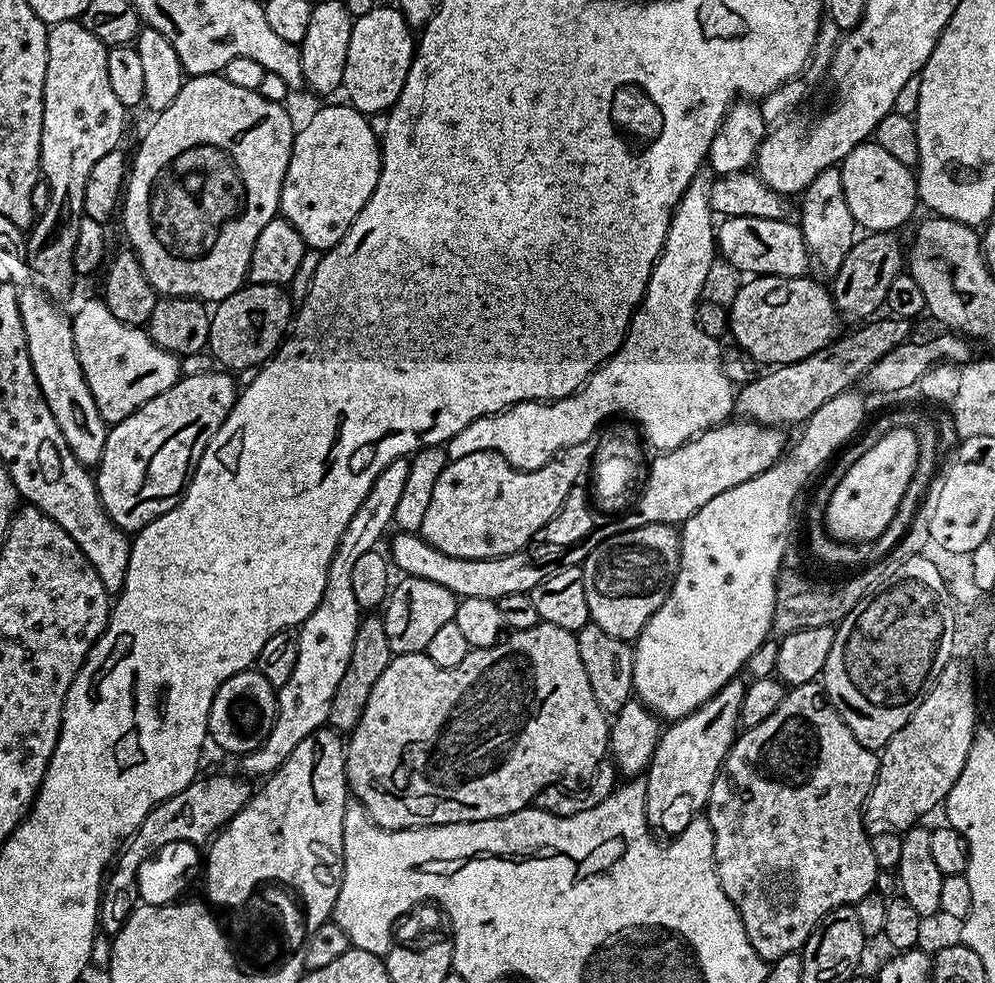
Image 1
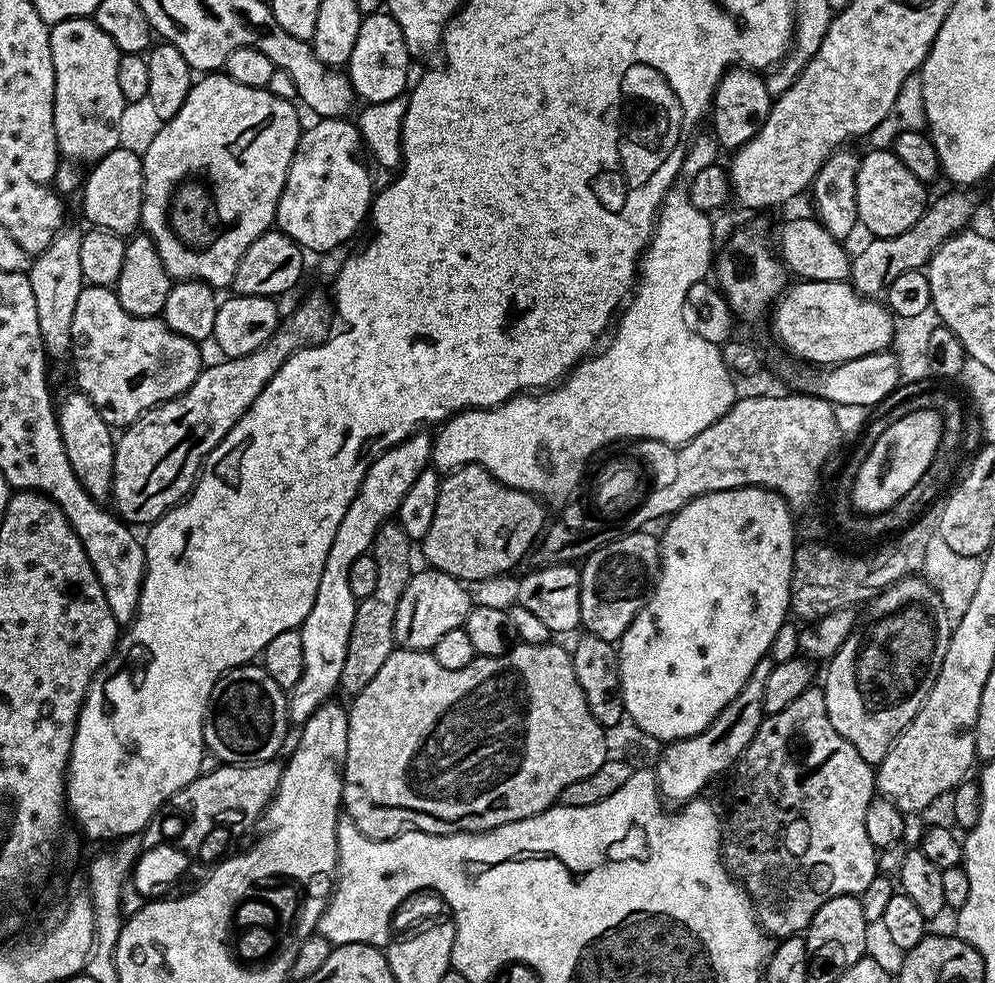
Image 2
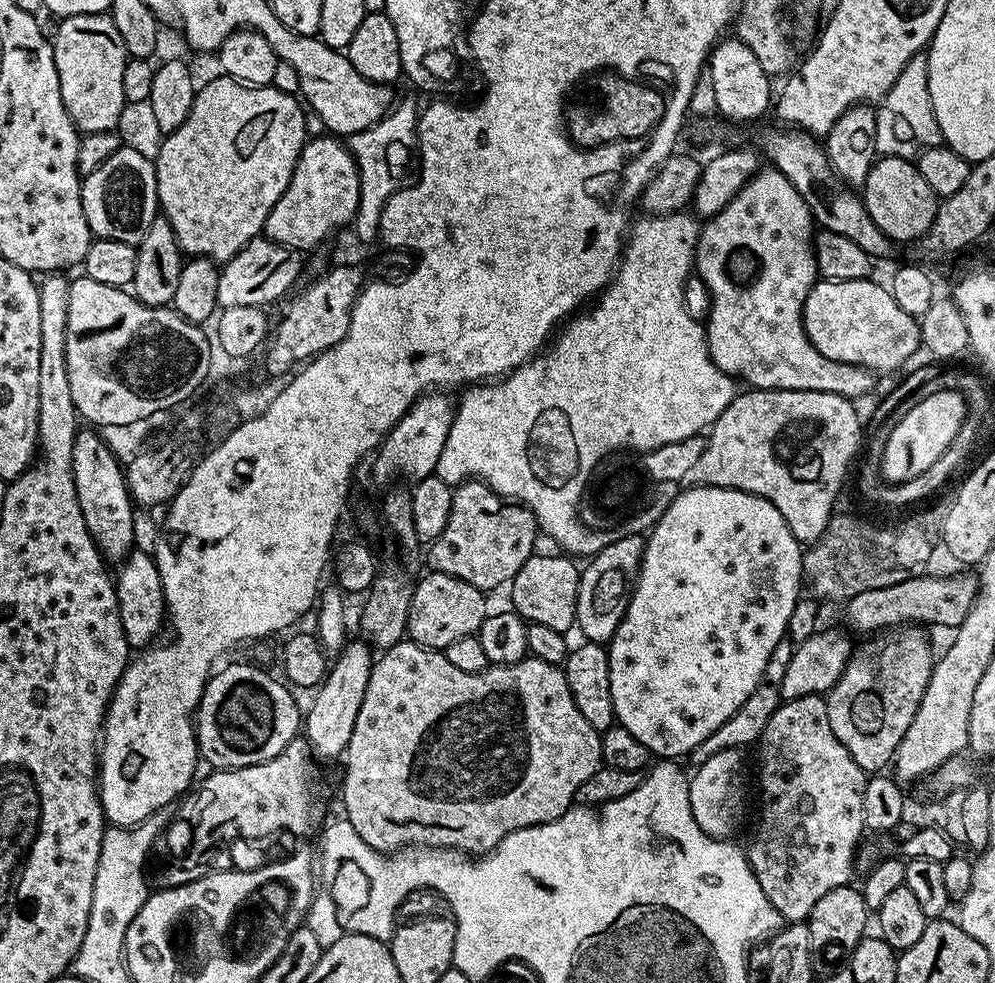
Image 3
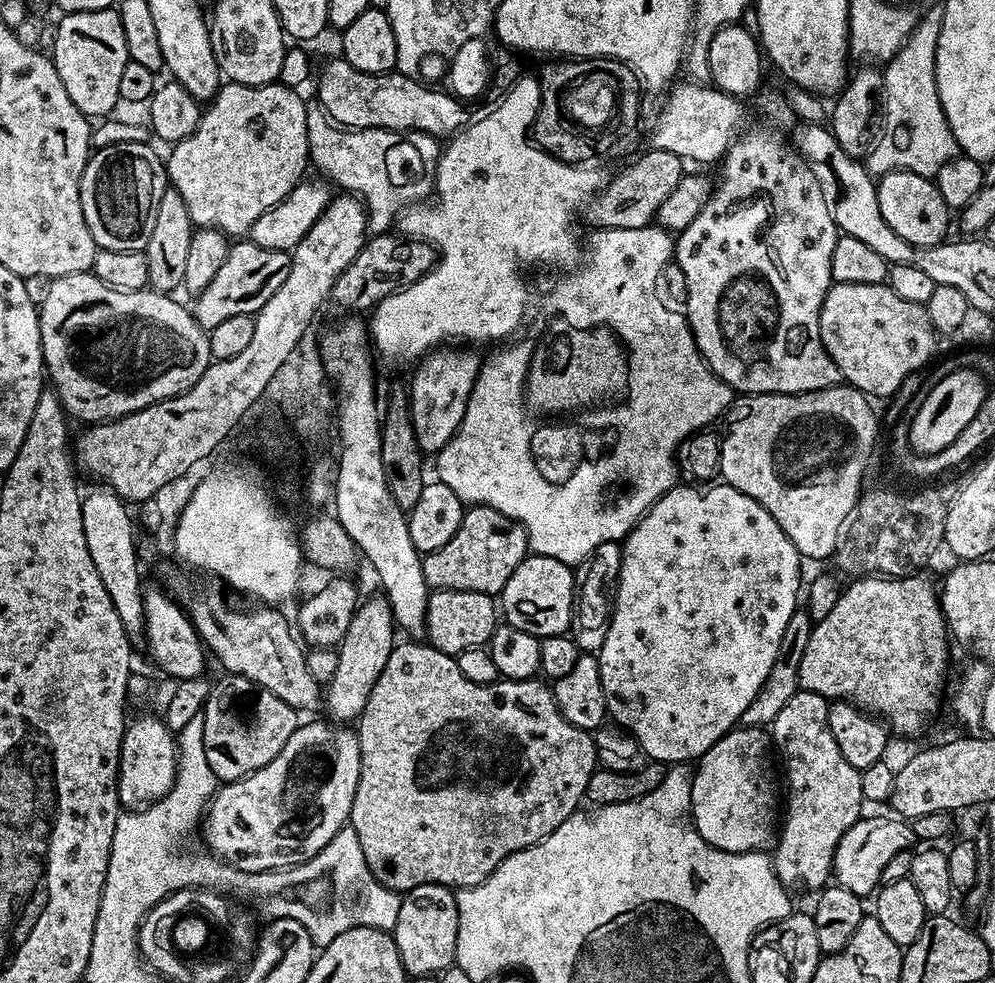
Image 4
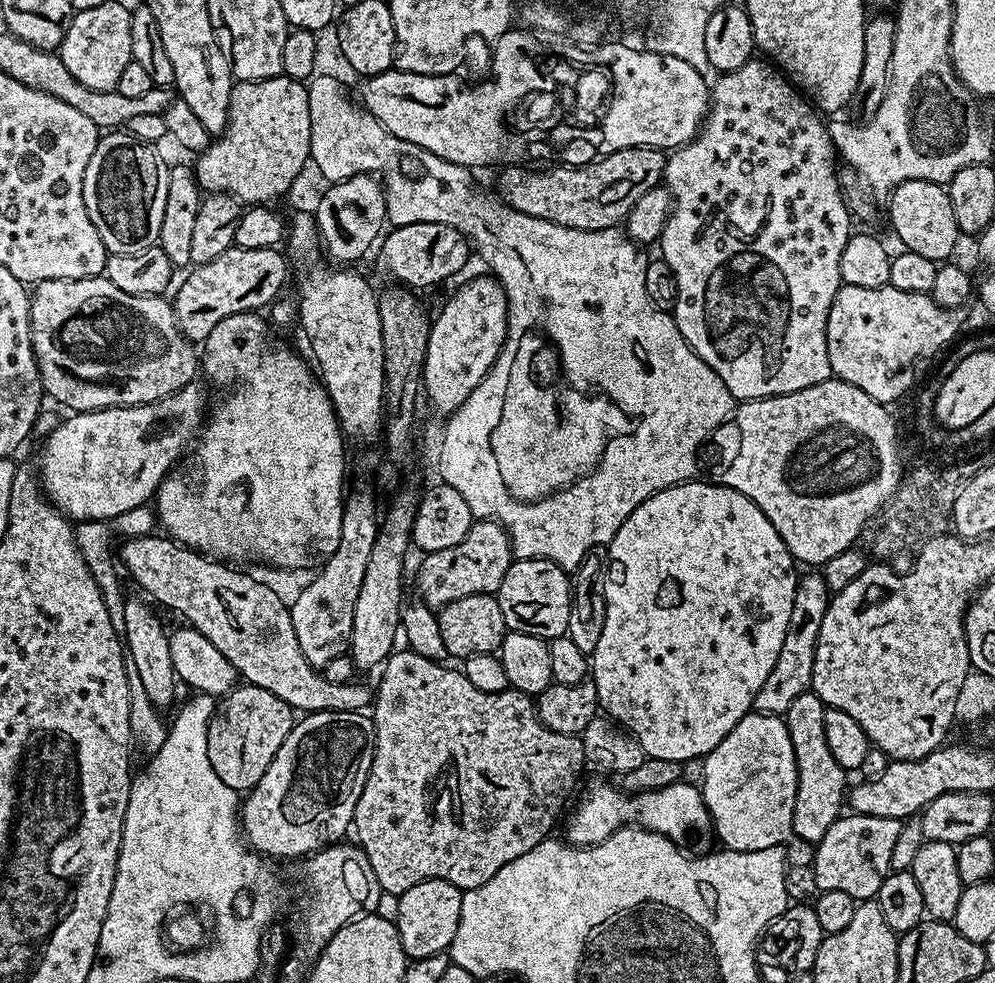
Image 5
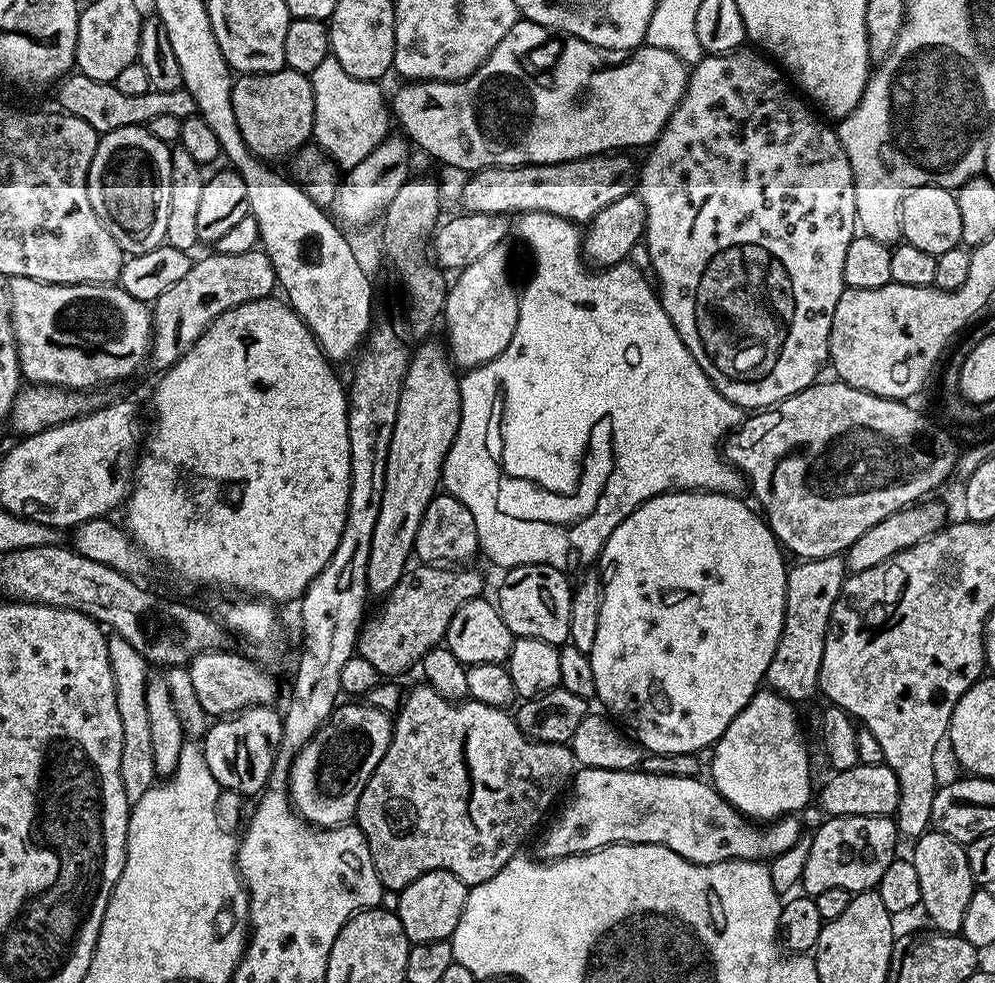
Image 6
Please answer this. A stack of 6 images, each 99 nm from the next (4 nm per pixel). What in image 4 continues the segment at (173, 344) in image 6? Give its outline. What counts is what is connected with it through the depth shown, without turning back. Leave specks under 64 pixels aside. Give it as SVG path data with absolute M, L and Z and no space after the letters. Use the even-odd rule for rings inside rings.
M251 242L233 243L228 249L226 262L222 262L218 274L214 274L210 286L195 293L193 300L196 301L190 304L190 311L206 330L216 328L218 322L226 322L226 318L252 316L262 306L266 306L274 290L286 282L286 274L290 274L291 265L291 255L282 250L266 250L266 246Z

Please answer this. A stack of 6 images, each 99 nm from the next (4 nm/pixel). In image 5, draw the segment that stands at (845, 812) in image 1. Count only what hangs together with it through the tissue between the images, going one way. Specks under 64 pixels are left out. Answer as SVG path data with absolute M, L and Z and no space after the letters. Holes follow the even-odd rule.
M811 690L803 692L786 713L790 742L794 742L794 754L798 766L798 790L792 823L797 841L799 839L820 841L831 824L840 819L846 804L846 784L844 788L846 769L840 765L838 758L834 758L834 754L830 754L830 746L826 746L825 718L826 705Z

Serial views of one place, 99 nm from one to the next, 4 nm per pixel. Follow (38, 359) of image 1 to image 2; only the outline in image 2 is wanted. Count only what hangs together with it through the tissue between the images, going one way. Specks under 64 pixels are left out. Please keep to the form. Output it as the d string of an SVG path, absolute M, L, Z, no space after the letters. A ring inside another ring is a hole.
M71 391L66 393L61 400L59 397L56 414L66 458L70 458L70 466L74 466L74 474L78 474L78 482L82 482L82 486L93 498L104 502L112 495L114 454L116 453L114 428L113 425L106 423L102 414L98 414L94 402L90 402L90 398L86 398L84 392Z

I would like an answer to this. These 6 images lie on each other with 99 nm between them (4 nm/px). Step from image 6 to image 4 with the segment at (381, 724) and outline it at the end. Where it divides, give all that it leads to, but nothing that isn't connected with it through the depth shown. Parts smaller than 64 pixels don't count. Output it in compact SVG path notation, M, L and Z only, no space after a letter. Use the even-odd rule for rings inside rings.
M324 720L301 723L294 734L286 738L286 746L282 746L266 766L241 780L230 780L217 787L202 821L202 840L204 832L203 843L225 864L239 865L240 856L244 856L243 863L252 870L275 870L304 864L322 851L336 837L338 830L349 823L354 790L358 790L358 774L362 770L360 738L355 727Z

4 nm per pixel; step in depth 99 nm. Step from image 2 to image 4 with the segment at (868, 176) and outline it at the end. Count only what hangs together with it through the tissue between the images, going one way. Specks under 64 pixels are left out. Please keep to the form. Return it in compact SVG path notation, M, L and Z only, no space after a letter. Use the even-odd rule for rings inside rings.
M885 172L879 177L876 193L878 210L882 210L882 218L886 218L886 226L890 226L894 234L906 238L906 242L915 248L929 248L944 243L949 235L950 209L929 177L913 172Z

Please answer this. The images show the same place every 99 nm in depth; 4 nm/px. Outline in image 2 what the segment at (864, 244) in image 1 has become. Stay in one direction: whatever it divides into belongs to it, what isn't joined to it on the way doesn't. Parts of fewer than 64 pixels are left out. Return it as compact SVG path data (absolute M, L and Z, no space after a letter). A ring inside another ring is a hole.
M952 190L945 196L940 196L931 201L925 207L922 218L910 226L910 230L902 230L902 234L893 236L878 236L869 239L869 244L852 256L852 274L850 283L861 296L876 298L881 295L894 278L907 272L921 271L927 265L928 260L942 246L942 242L965 231L976 212L976 196L972 190ZM936 200L936 201L935 201ZM880 292L880 293L879 293Z

